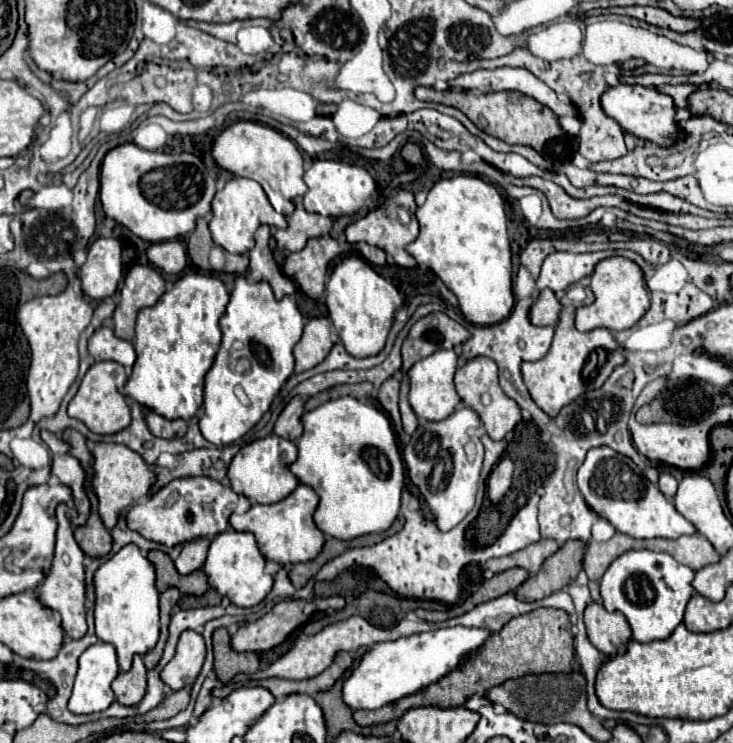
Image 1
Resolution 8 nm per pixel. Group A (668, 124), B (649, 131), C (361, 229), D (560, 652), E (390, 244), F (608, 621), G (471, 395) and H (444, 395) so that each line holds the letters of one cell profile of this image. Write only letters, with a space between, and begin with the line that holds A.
A B
C E
D
F
G
H

